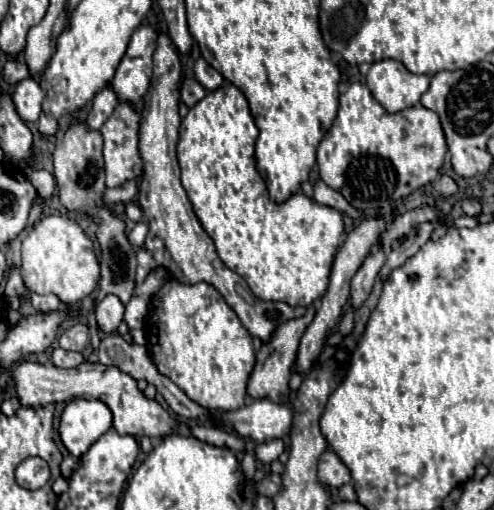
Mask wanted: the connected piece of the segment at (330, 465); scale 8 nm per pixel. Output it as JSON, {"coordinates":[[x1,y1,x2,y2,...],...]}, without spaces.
{"coordinates":[[325,451,319,459,319,479,327,485,327,487,341,487,351,483,351,473,347,469,347,465,339,459,339,455,335,451]]}

